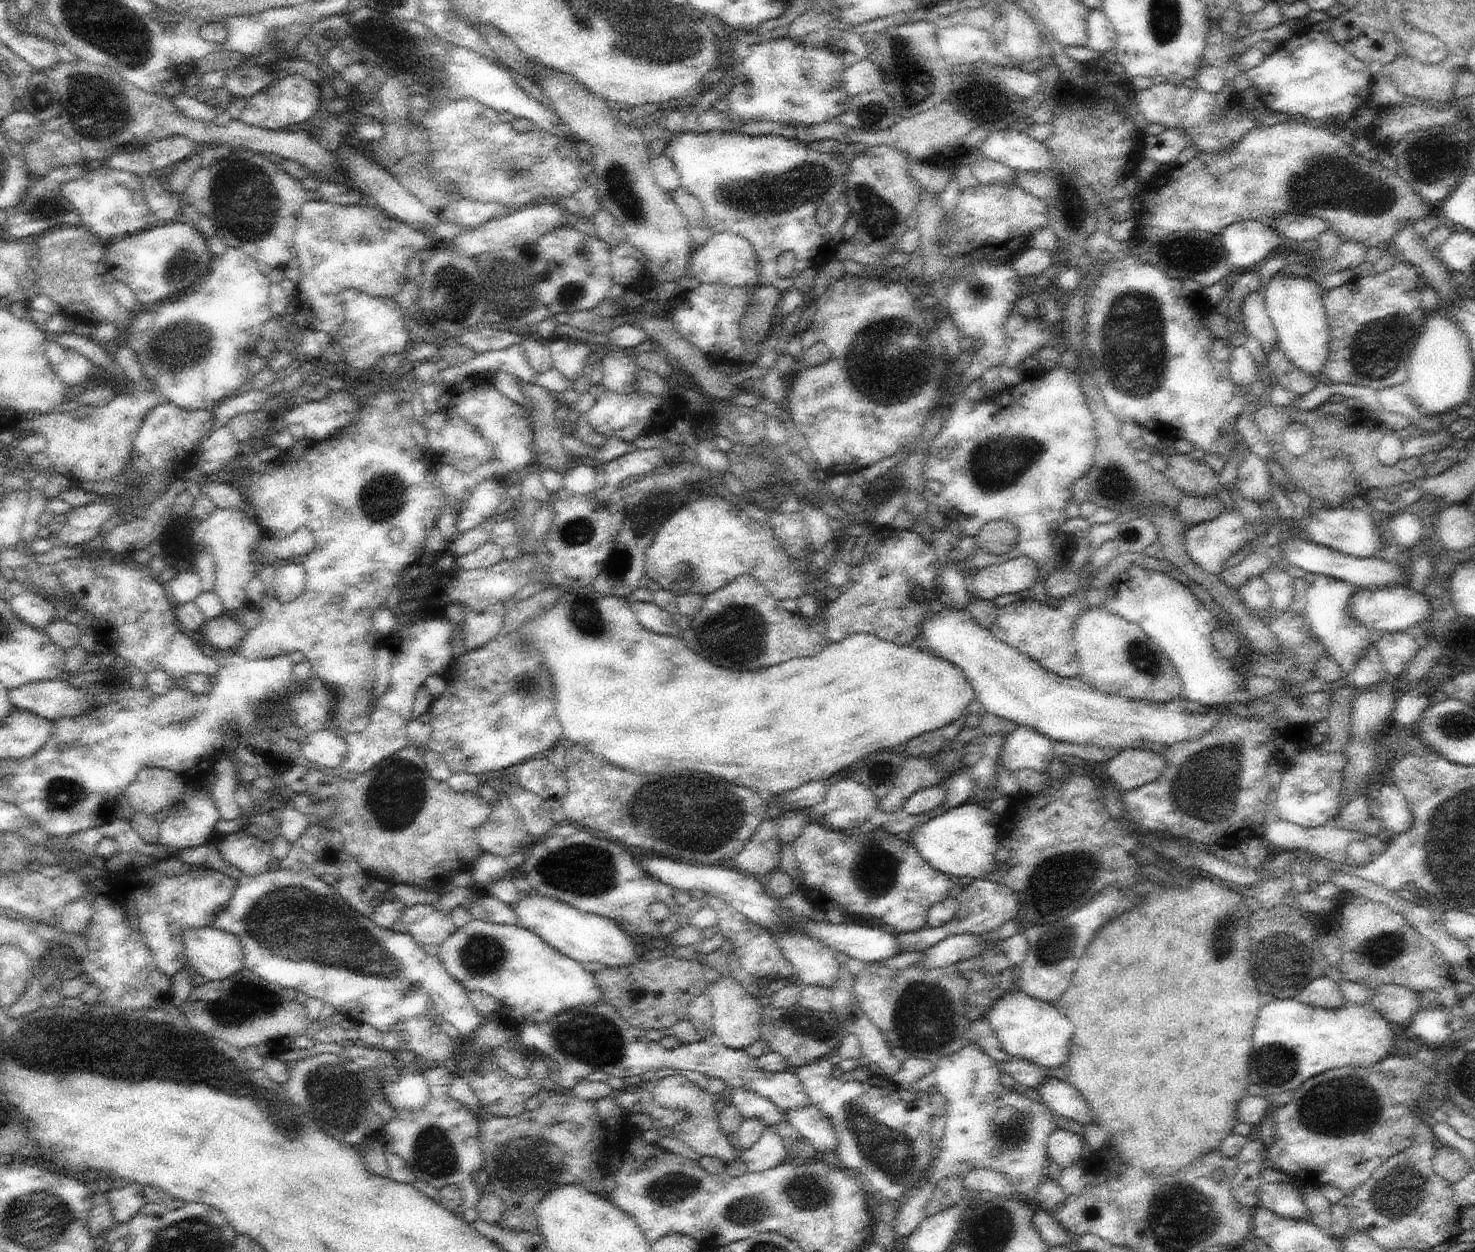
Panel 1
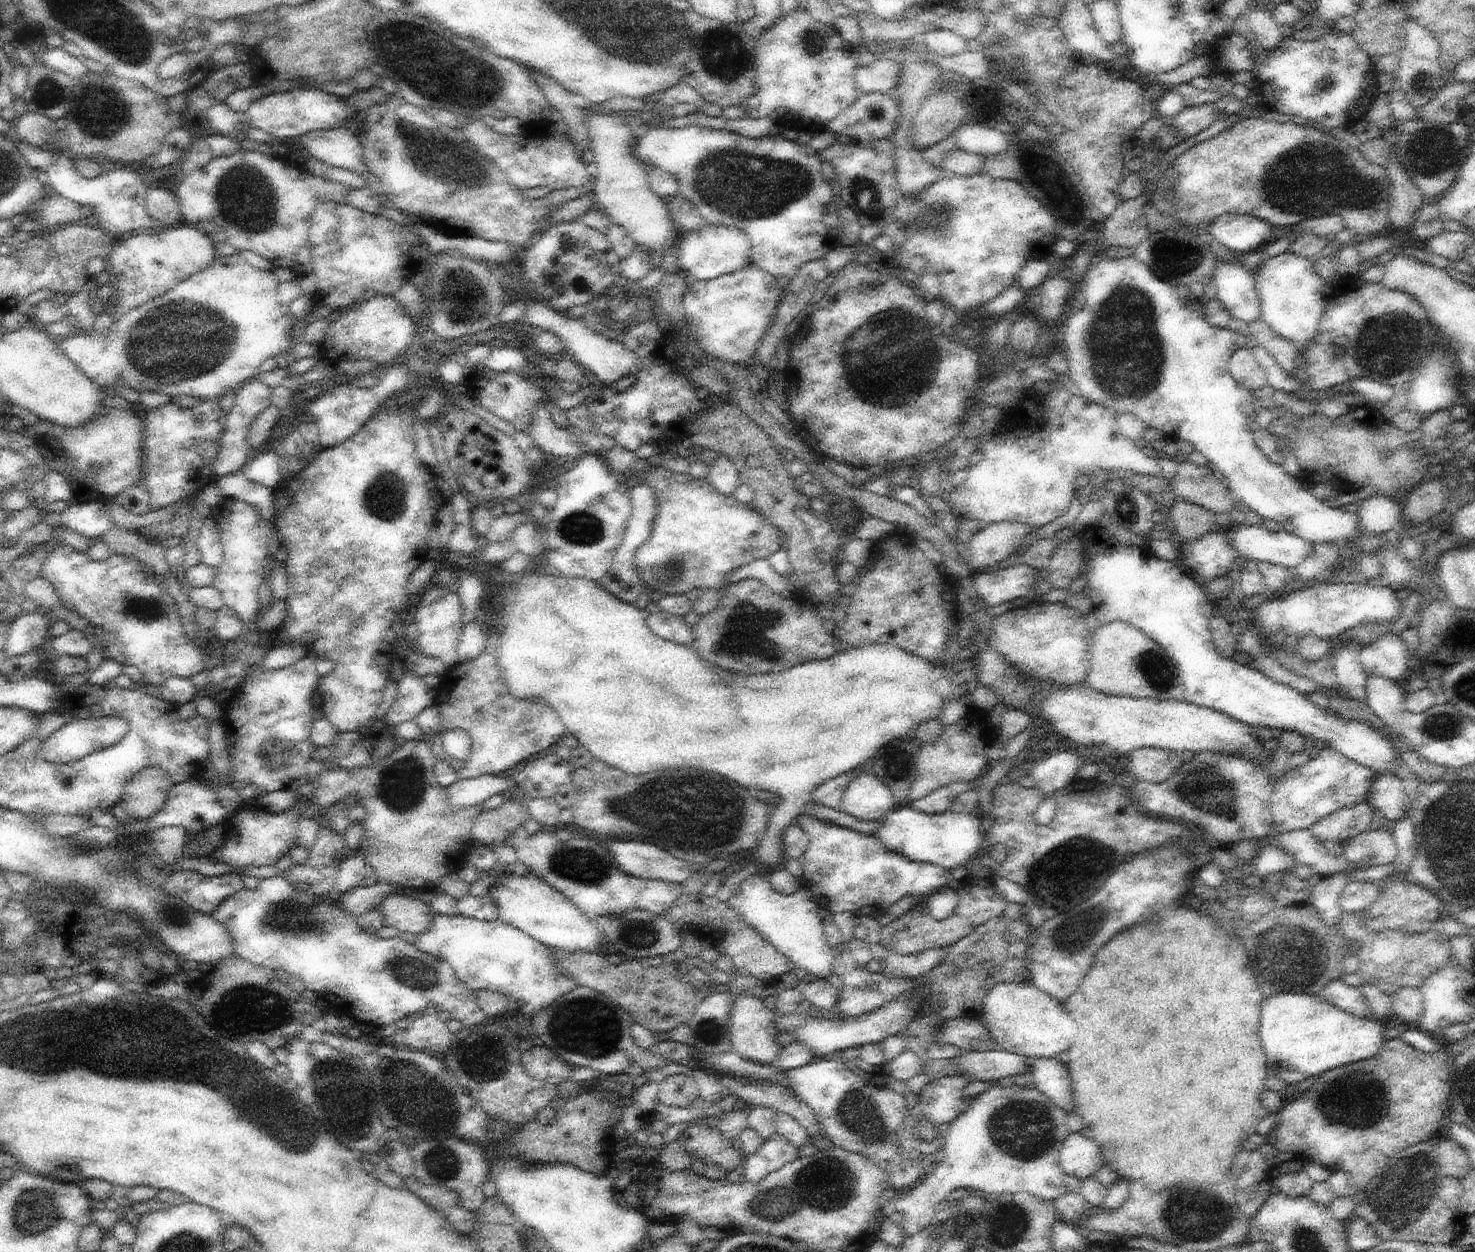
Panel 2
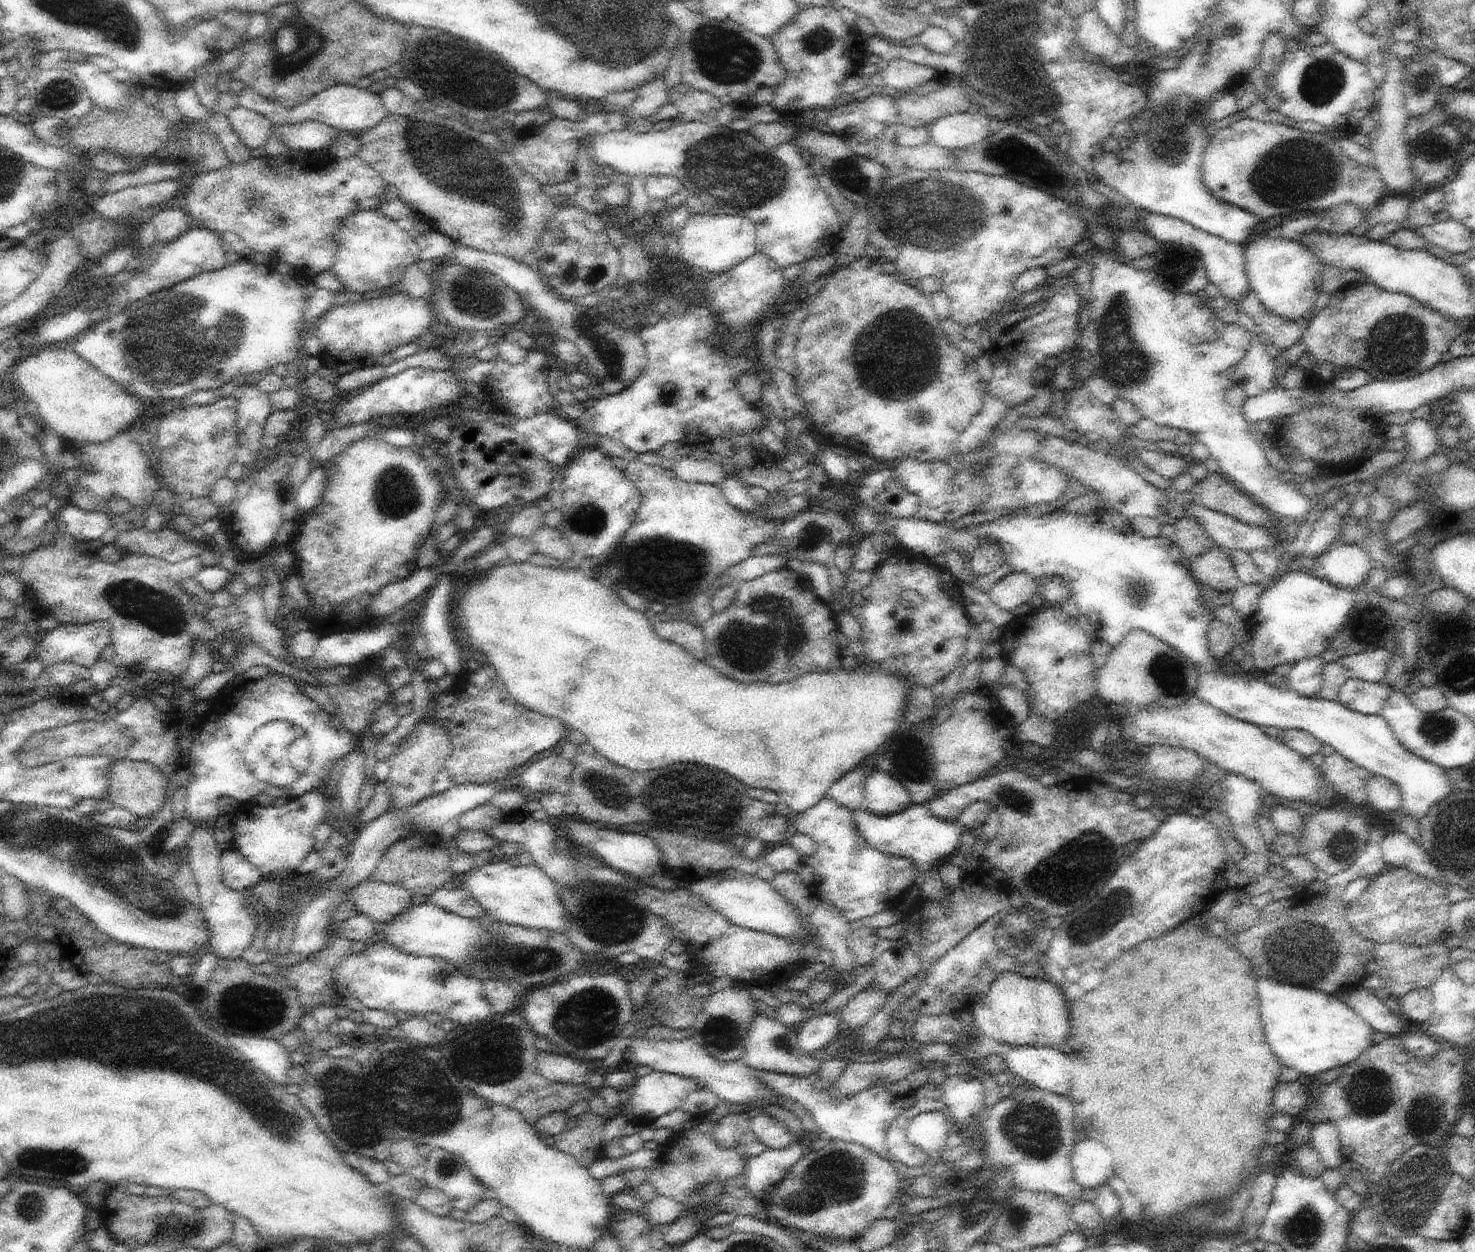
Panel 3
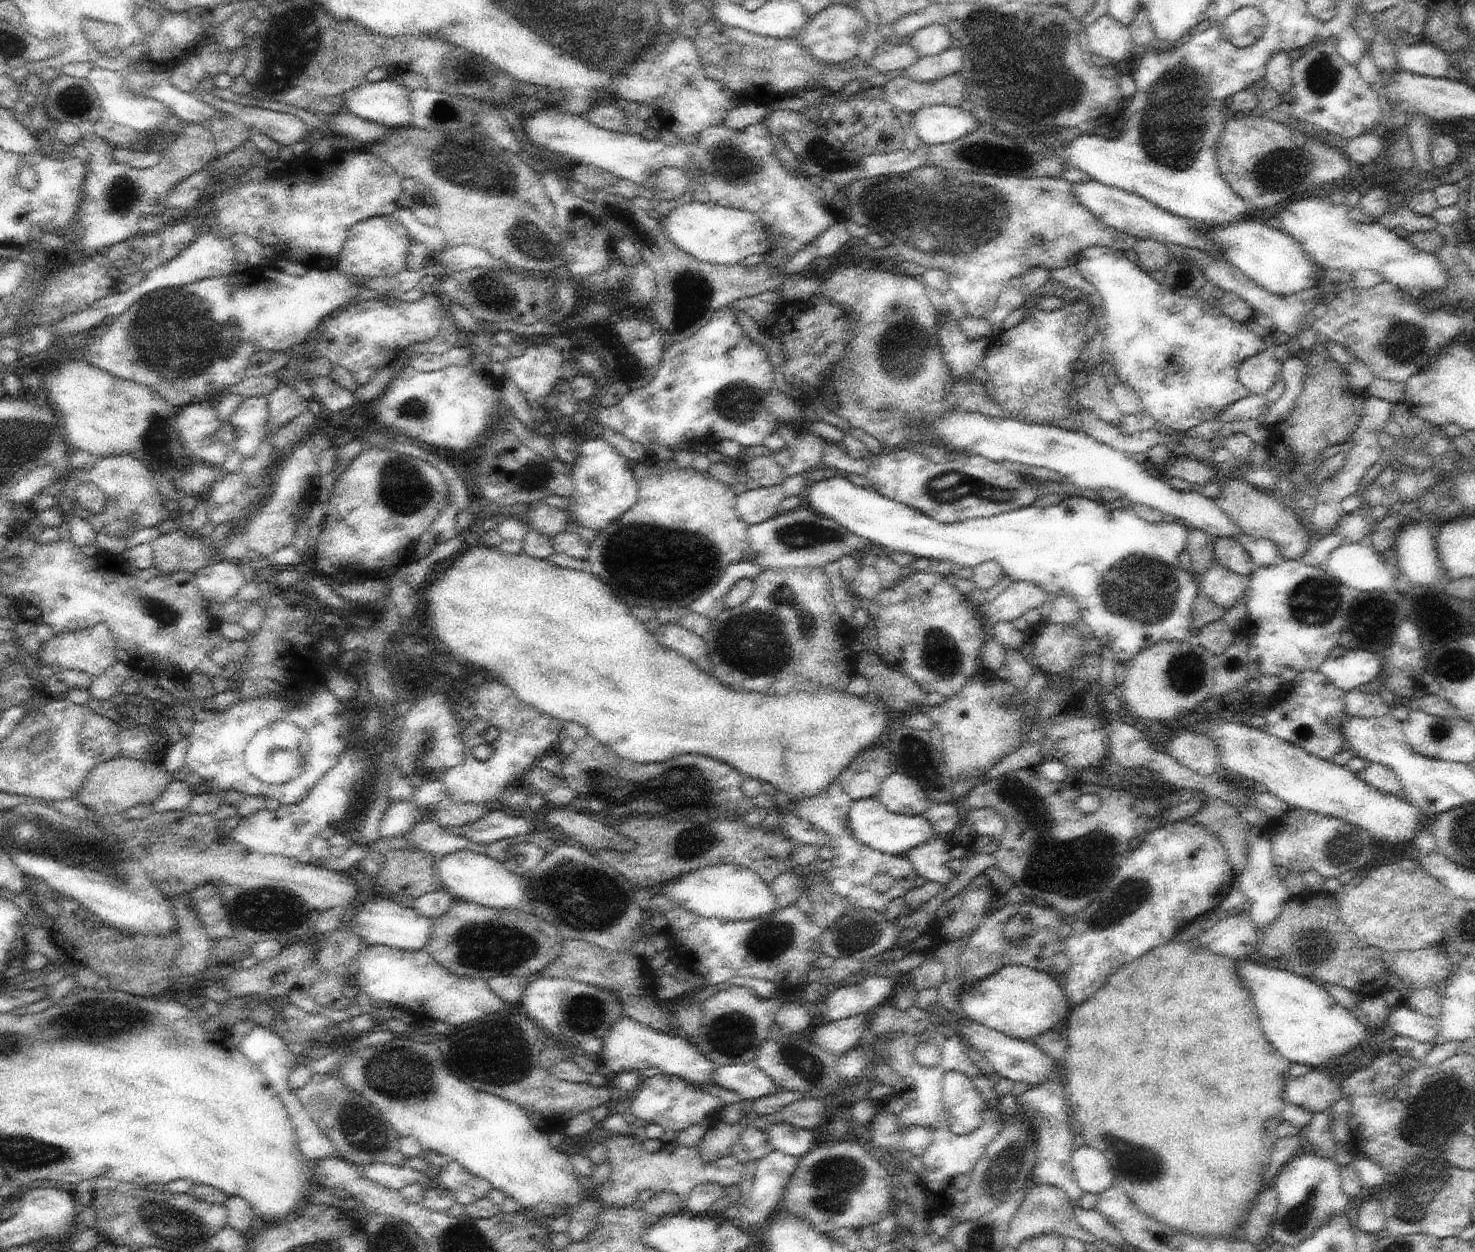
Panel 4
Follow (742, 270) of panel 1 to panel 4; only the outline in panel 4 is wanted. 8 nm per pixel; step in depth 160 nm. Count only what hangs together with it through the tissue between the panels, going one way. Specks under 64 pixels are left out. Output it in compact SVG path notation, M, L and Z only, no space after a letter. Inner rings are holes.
M690 202L676 207L668 216L662 218L667 236L693 260L734 266L748 256L770 253L770 238L764 232L763 223L756 214L740 209L726 208L714 204Z

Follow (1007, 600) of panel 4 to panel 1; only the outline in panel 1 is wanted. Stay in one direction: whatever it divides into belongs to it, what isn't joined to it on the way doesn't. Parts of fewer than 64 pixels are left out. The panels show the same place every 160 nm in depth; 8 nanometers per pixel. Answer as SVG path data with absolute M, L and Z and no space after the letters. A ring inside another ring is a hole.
M1022 556L977 571L973 576L974 590L980 598L994 602L1003 595L1018 597L1019 593L1032 589L1039 575L1036 562Z

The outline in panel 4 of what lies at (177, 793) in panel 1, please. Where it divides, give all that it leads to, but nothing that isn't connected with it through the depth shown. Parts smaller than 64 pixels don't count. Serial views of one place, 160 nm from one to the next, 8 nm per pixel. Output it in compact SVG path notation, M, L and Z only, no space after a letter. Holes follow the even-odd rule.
M117 757L102 762L92 770L75 800L82 802L96 819L107 815L123 814L130 808L156 802L166 791L168 784L173 781L173 775L164 769L162 763L155 764L148 760Z

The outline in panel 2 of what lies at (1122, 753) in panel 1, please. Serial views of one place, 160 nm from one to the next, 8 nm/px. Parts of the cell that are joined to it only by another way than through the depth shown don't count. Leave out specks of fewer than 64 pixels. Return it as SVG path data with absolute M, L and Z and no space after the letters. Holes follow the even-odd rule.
M1143 747L1128 754L1132 760L1132 772L1136 772L1138 780L1147 783L1164 783L1182 768L1182 760L1175 751L1160 748Z

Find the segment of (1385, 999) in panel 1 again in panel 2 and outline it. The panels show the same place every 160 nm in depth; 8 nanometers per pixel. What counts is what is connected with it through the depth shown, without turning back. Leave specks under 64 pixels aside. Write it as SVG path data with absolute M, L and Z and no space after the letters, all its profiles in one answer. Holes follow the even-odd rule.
M1417 987L1400 988L1390 995L1392 998L1392 1020L1404 1020L1404 1024L1416 1024L1424 1014L1424 998Z

